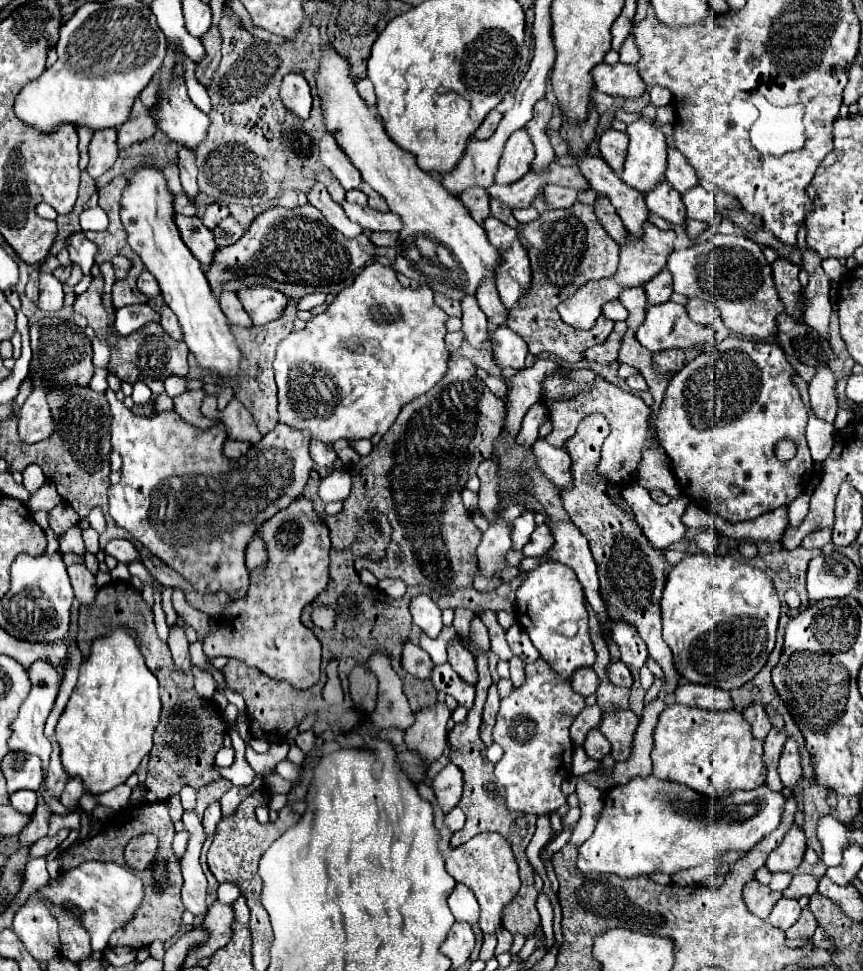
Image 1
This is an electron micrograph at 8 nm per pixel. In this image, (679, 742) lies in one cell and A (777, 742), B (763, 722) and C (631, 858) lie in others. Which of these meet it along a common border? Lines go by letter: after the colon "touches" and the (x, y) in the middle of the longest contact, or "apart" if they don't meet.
A: touches (764, 762)
B: touches (750, 726)
C: touches (702, 793)

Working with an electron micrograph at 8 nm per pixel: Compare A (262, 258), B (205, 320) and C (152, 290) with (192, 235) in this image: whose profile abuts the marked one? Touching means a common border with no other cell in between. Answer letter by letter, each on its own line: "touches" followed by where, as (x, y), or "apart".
A: touches (212, 260)
B: touches (187, 245)
C: apart

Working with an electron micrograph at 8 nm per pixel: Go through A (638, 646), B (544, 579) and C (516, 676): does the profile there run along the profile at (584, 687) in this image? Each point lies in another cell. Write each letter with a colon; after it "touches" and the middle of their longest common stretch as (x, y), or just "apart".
A: apart
B: touches (578, 669)
C: apart

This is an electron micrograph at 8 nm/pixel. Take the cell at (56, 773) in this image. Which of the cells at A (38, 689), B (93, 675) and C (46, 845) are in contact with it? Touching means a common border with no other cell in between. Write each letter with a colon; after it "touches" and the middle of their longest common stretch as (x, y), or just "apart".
A: touches (49, 760)
B: touches (60, 758)
C: apart

